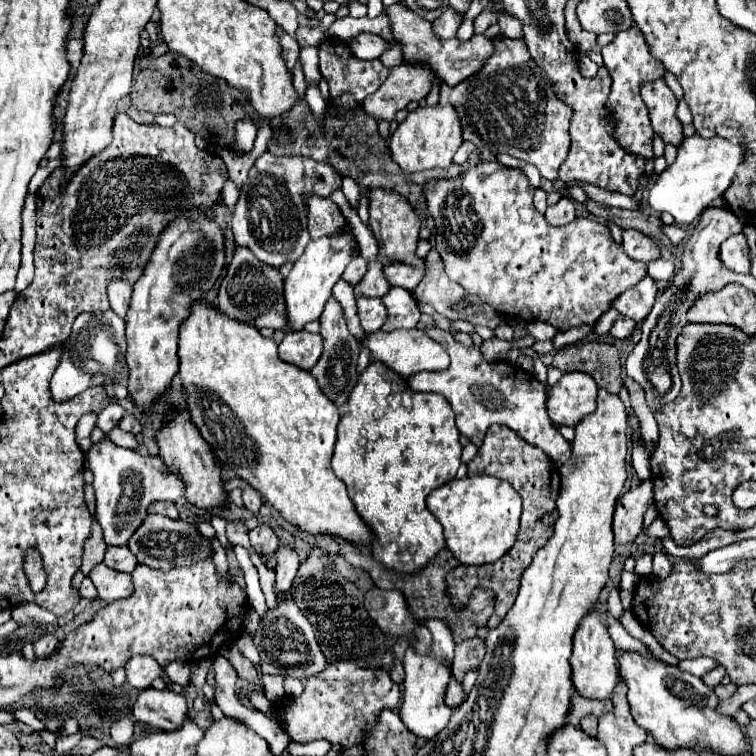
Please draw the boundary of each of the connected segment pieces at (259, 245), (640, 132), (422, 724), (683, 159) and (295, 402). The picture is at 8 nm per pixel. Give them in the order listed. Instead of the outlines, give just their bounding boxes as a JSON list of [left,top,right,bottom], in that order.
[[233,152,341,266],[601,24,665,158],[401,618,455,738],[649,138,743,226],[179,302,371,544]]

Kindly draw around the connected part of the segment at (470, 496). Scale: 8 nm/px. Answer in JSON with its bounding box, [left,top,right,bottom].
[427,476,521,564]

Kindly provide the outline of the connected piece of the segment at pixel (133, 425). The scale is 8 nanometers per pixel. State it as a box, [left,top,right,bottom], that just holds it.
[119,412,141,436]

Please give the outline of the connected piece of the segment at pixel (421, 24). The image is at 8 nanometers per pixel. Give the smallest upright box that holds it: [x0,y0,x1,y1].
[383,2,493,86]

